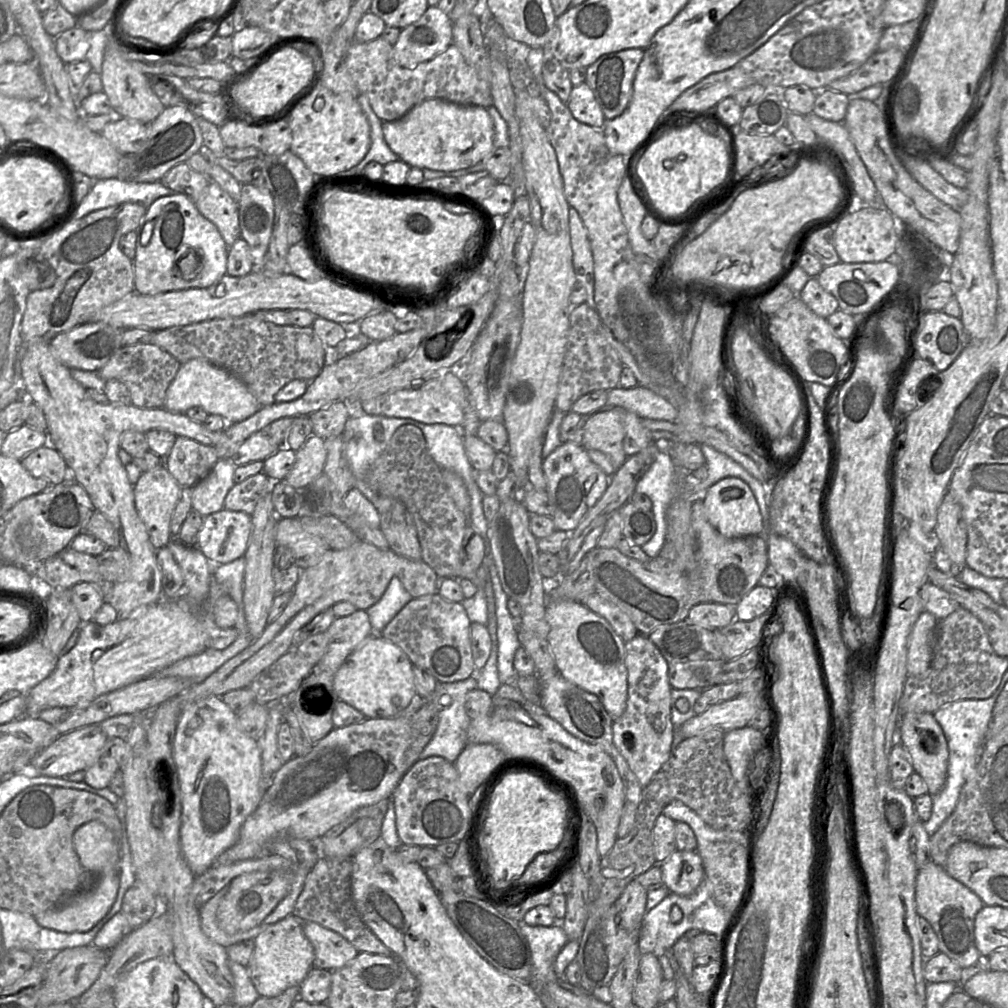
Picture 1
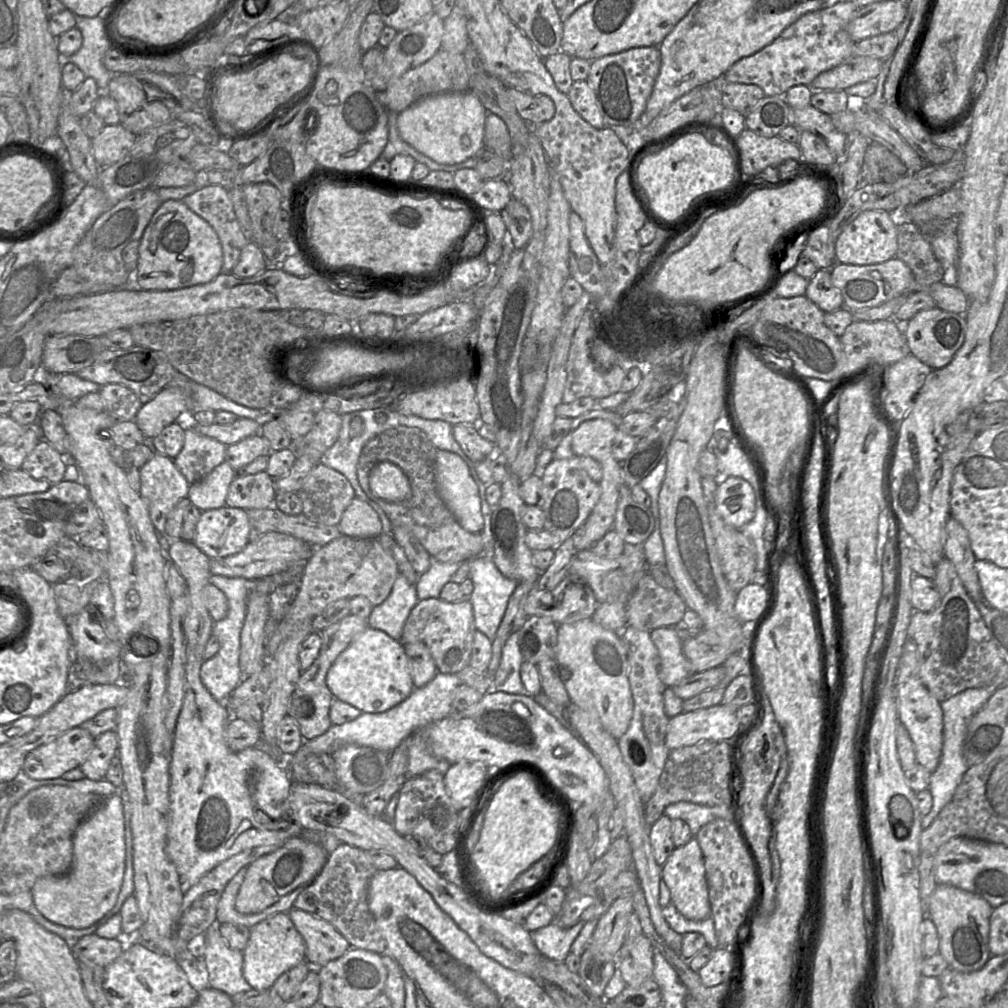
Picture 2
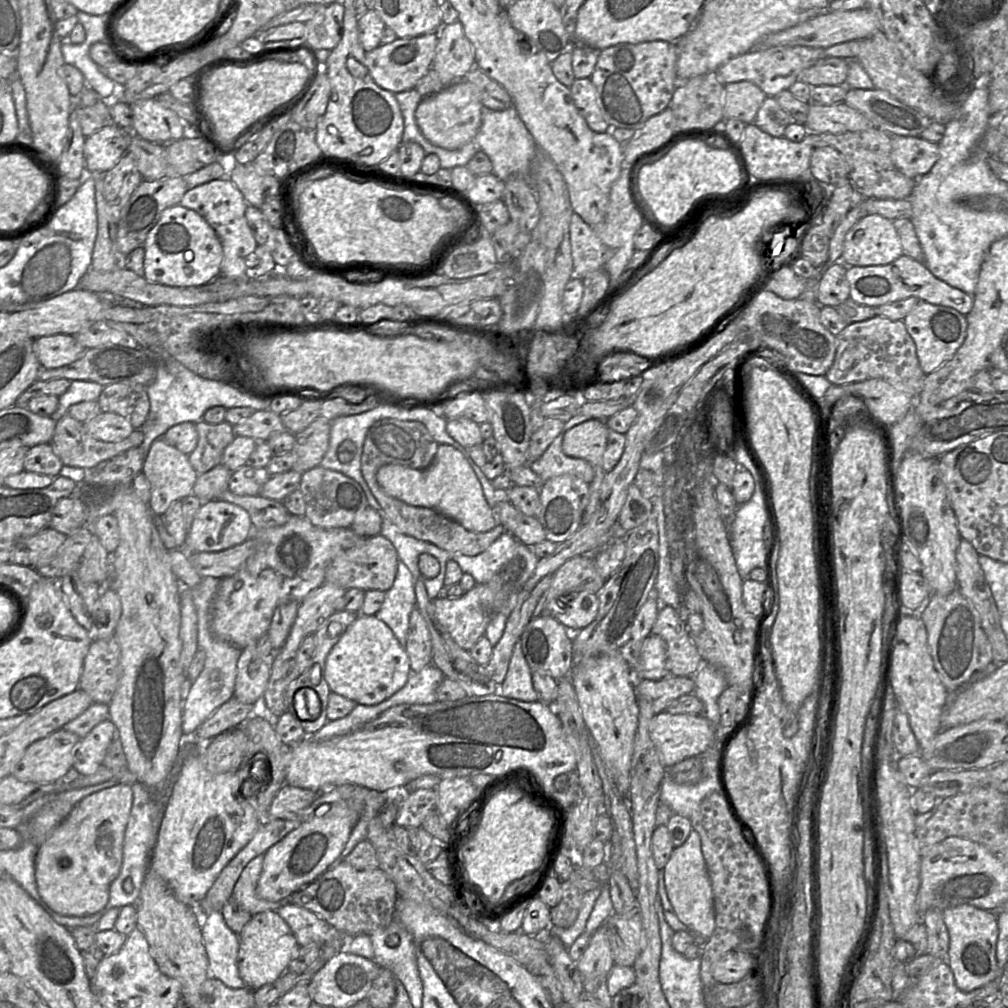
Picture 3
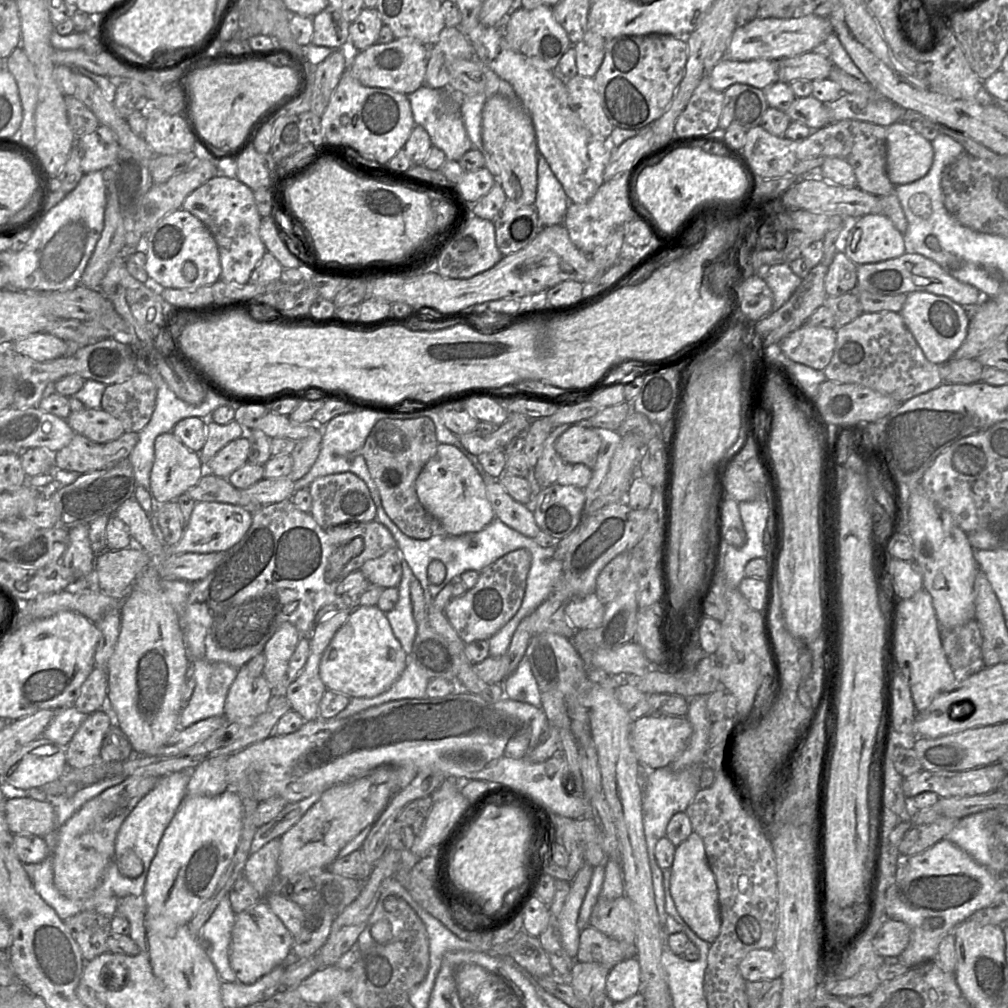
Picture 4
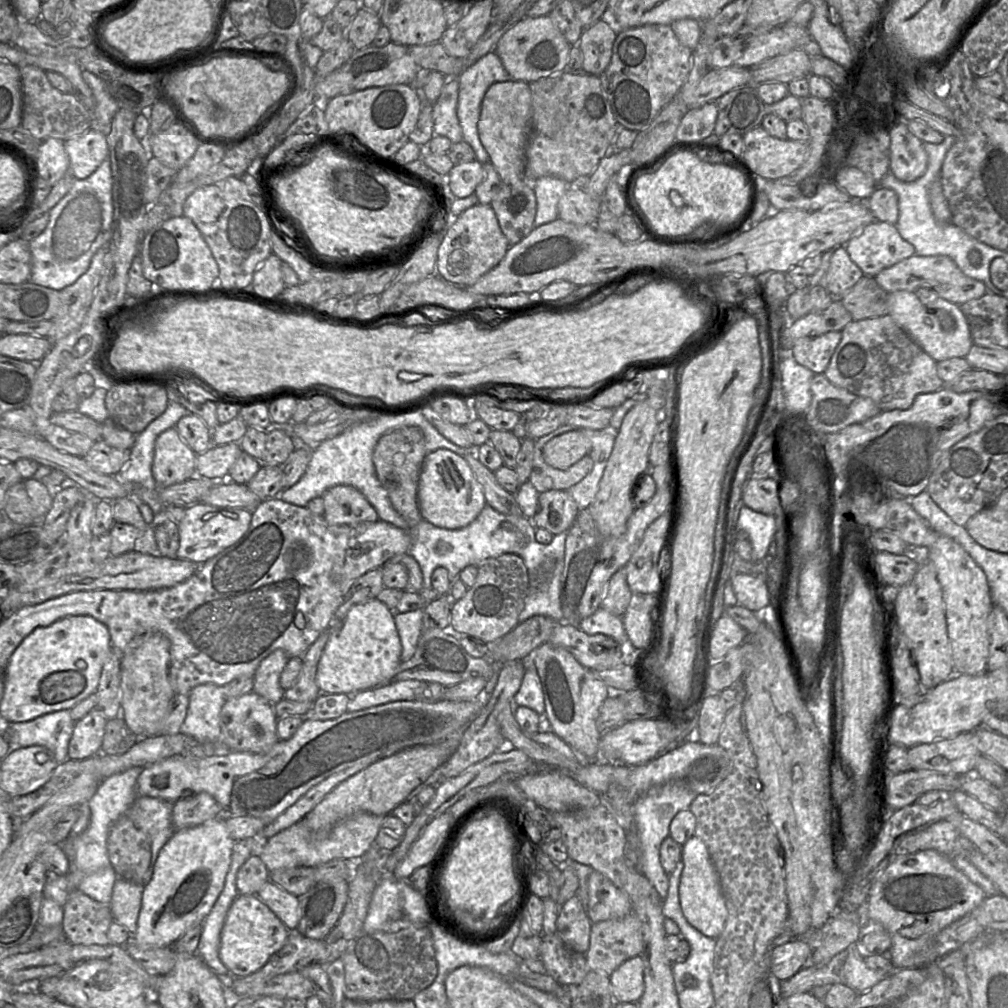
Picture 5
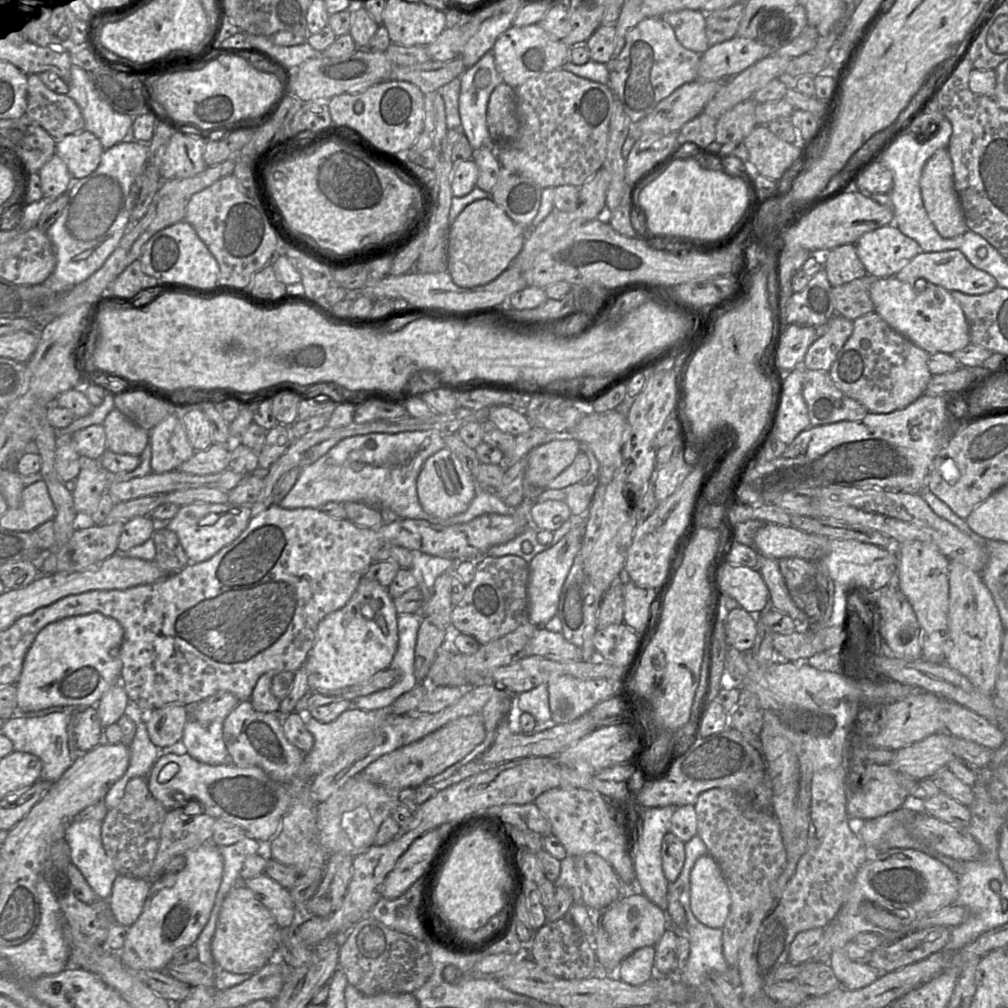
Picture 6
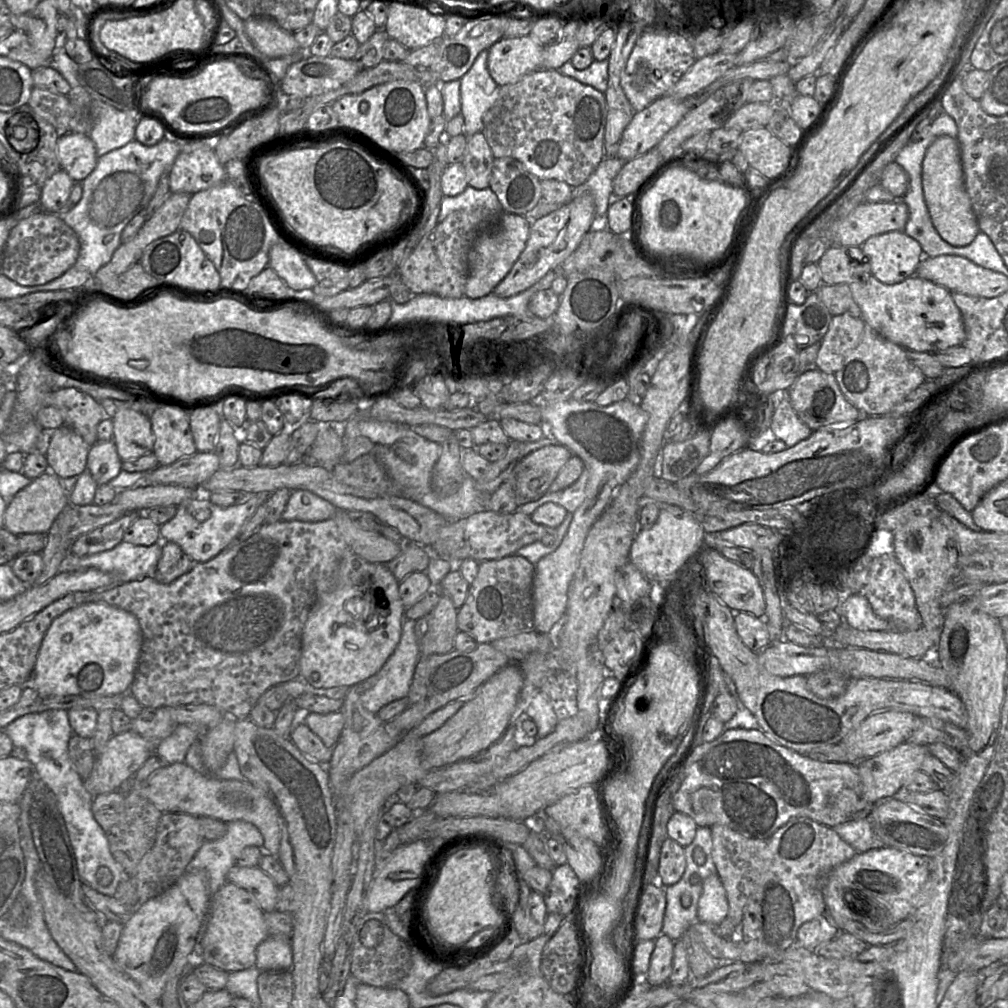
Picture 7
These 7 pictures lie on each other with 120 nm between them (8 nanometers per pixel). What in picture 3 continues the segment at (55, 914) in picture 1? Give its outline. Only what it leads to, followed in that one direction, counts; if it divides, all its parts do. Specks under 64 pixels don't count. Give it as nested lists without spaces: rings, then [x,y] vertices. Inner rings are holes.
[[[120,783],[78,802],[38,848],[35,880],[41,899],[64,916],[86,916],[103,910],[110,884],[123,862],[124,835],[133,802],[131,784]]]

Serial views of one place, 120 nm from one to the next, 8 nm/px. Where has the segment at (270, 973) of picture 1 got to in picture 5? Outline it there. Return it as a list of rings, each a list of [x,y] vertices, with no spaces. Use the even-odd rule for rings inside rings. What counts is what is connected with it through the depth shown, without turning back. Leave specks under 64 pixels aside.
[[[240,895],[231,904],[220,937],[219,957],[235,978],[259,971],[287,942],[289,930],[257,895]]]

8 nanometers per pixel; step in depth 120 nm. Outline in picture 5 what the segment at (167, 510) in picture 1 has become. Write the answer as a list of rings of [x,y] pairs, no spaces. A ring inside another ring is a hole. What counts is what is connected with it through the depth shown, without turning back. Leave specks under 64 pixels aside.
[[[176,427],[160,433],[155,442],[152,474],[158,487],[167,487],[181,483],[196,476],[197,454],[181,438]]]

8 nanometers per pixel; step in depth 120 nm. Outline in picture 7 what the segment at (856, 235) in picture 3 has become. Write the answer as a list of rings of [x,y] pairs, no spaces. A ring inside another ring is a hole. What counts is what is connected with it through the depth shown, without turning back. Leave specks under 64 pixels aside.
[[[890,231],[872,236],[861,245],[861,249],[870,264],[871,274],[884,284],[896,284],[914,276],[924,257],[920,243],[904,231]]]

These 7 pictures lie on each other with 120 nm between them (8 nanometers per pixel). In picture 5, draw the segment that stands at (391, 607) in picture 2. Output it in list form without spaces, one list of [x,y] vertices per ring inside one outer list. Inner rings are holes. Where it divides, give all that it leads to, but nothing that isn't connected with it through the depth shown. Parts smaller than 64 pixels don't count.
[[[424,610],[394,613],[396,629],[402,645],[401,661],[410,660],[422,634]]]

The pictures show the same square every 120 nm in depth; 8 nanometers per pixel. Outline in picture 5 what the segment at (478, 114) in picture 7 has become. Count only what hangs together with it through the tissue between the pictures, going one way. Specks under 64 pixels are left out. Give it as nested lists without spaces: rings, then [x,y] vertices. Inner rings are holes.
[[[490,51],[473,65],[463,70],[457,77],[459,82],[457,117],[462,129],[463,140],[474,150],[476,160],[481,164],[489,163],[490,157],[483,147],[478,134],[481,103],[487,89],[496,82],[506,82],[511,78],[495,51]]]

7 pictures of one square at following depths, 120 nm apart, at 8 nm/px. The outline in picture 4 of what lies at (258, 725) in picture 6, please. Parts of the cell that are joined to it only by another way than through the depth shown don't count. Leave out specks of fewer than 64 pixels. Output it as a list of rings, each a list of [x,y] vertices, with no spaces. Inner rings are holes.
[[[242,666],[237,669],[234,682],[229,688],[225,704],[224,717],[227,722],[236,722],[250,726],[265,712],[273,690],[263,675],[253,677]]]

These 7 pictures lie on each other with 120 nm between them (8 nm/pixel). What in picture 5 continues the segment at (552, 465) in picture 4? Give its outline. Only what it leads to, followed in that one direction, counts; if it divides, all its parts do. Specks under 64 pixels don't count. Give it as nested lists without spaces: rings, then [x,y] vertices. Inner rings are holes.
[[[564,424],[555,431],[536,440],[529,481],[539,494],[549,490],[568,490],[591,472],[593,460],[589,455],[584,456],[566,471],[551,467],[543,458],[542,452],[547,442],[562,433],[575,429],[571,425]]]

